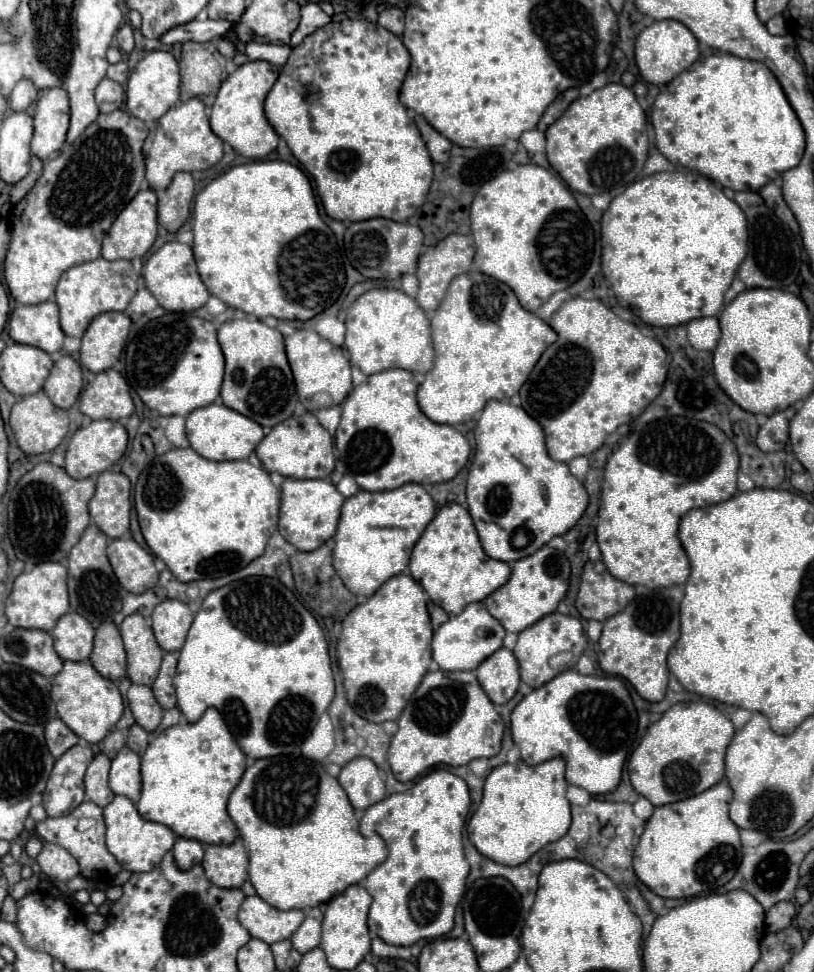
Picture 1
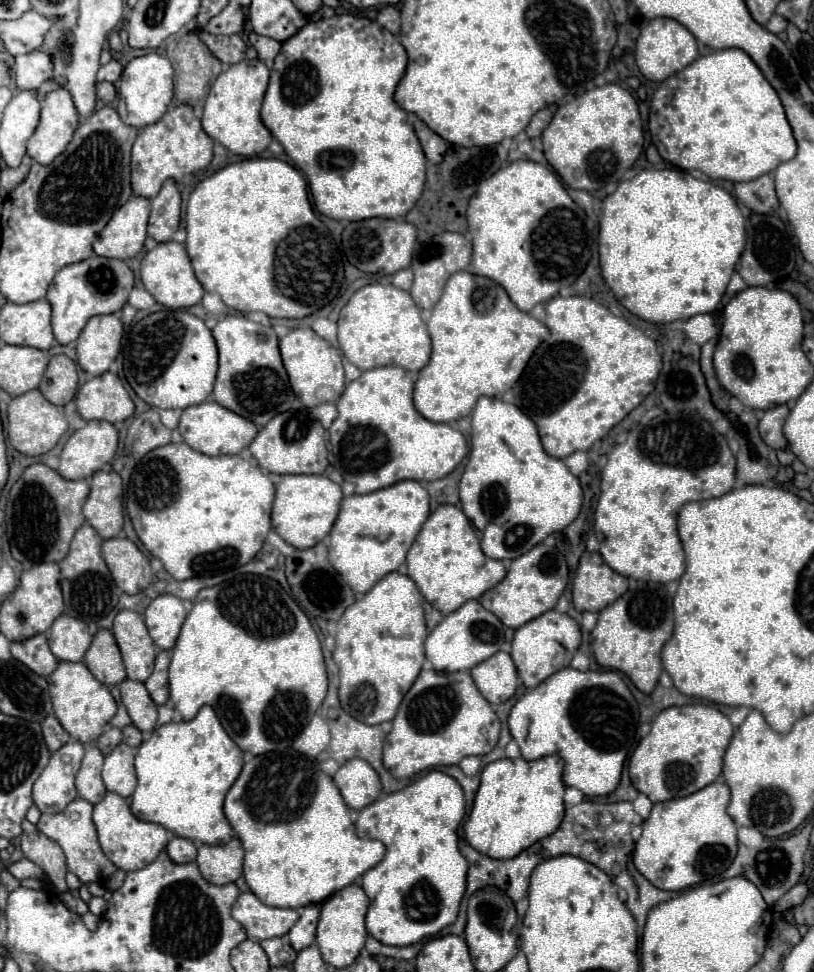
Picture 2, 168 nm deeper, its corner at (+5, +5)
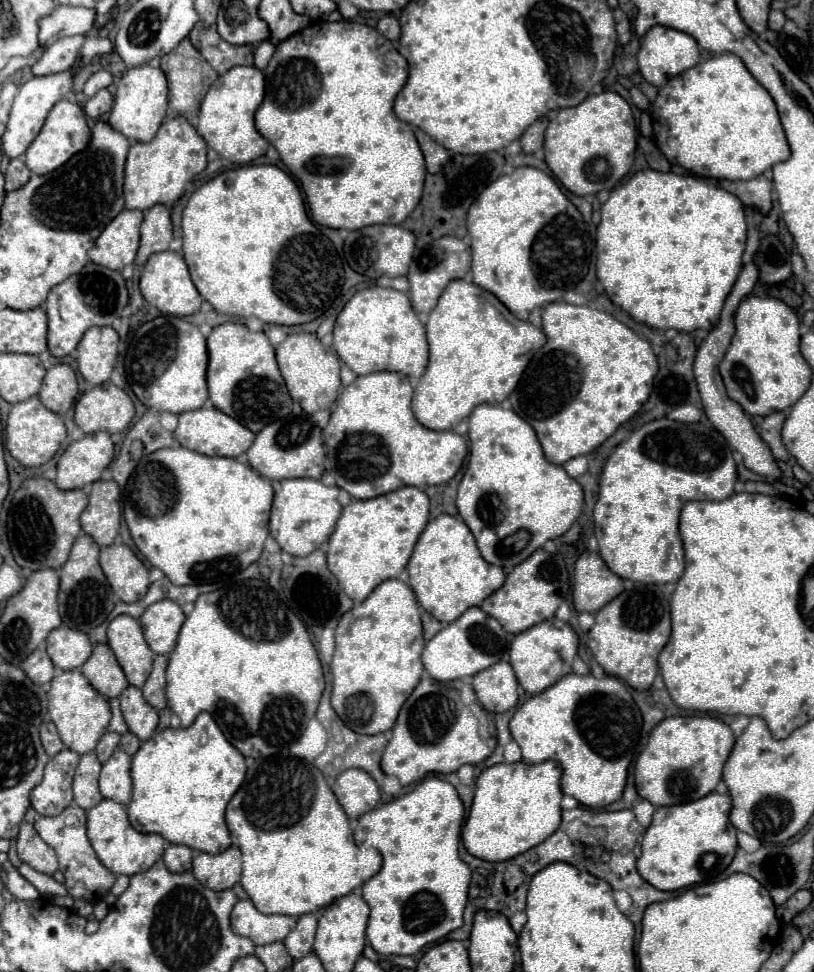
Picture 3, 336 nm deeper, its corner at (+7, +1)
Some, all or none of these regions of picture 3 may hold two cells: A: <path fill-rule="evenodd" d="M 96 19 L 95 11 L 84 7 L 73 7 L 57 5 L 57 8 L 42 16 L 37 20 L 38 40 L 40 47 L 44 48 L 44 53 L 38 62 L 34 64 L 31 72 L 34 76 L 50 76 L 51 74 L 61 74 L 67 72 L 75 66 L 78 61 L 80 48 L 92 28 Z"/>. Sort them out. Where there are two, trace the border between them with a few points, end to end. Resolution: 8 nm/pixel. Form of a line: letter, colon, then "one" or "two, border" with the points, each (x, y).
A: two, border (84, 35), (69, 35), (57, 39), (44, 49)

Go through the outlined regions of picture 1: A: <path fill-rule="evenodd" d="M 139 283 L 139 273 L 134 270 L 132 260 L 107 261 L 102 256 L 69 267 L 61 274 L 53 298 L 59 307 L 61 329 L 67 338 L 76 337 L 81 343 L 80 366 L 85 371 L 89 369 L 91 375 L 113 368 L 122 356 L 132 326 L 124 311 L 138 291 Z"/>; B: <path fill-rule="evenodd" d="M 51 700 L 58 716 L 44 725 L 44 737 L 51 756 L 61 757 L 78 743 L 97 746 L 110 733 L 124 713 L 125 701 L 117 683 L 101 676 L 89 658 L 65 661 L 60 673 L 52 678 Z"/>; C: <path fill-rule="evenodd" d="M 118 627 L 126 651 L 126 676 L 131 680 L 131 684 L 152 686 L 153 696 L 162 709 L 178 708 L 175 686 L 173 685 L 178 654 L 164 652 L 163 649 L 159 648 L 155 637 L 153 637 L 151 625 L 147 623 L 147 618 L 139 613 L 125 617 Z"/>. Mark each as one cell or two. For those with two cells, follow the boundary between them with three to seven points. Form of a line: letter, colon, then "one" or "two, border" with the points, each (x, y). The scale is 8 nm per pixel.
A: two, border (123, 312), (110, 310), (99, 313), (77, 339)
B: two, border (58, 715), (70, 728), (81, 741)
C: two, border (164, 652), (158, 673), (152, 685)

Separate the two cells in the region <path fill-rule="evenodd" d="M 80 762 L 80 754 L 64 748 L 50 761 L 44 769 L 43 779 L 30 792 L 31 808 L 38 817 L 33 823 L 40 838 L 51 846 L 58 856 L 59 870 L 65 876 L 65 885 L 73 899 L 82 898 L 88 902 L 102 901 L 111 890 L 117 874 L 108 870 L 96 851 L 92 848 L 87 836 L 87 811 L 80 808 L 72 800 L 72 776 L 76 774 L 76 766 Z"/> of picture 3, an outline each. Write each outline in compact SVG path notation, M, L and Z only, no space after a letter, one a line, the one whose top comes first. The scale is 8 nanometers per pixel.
M66 747L50 757L42 781L30 792L31 808L38 816L58 816L73 803L72 776L78 762L80 754Z
M72 803L58 816L38 816L33 826L40 838L56 852L59 870L65 876L65 885L71 898L75 900L82 898L92 903L102 901L115 883L117 874L100 862L96 851L88 841L87 811Z

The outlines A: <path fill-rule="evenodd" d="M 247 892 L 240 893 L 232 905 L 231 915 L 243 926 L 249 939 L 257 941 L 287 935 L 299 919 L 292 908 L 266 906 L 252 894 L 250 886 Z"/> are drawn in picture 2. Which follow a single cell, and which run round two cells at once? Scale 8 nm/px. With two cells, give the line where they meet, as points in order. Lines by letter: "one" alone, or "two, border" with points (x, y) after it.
A: one

